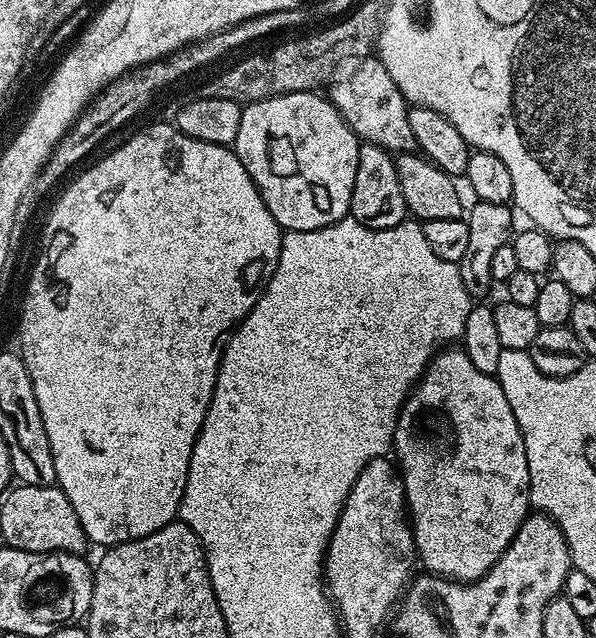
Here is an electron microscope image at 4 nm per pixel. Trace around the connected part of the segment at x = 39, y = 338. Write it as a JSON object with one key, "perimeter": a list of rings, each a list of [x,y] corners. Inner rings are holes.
{"perimeter":[[[172,123],[148,125],[138,130],[129,141],[122,142],[101,161],[94,162],[85,173],[78,174],[72,181],[72,189],[66,190],[64,197],[57,199],[44,225],[40,254],[28,277],[28,290],[24,293],[24,306],[20,309],[19,352],[28,374],[32,376],[34,399],[38,399],[46,439],[50,439],[56,485],[64,492],[66,499],[70,499],[70,507],[74,507],[78,523],[82,523],[82,531],[93,546],[111,547],[142,539],[177,520],[186,487],[187,462],[210,407],[224,348],[240,320],[252,310],[274,275],[280,258],[281,236],[280,224],[274,215],[270,215],[262,195],[235,152],[227,145],[190,139],[190,135]]]}

